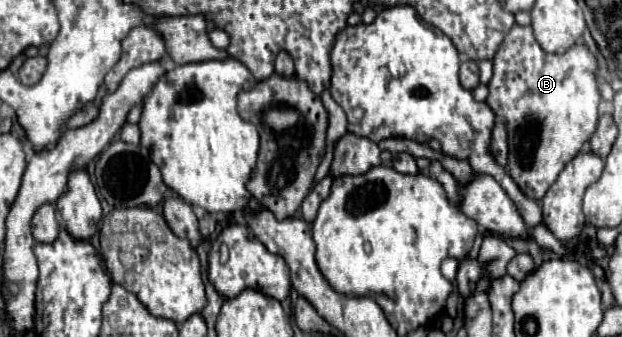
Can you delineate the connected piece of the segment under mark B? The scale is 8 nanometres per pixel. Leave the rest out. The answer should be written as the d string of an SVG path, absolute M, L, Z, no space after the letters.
M515 24L501 42L493 58L493 78L489 82L487 104L499 118L505 120L509 140L509 174L529 198L541 200L549 190L549 186L557 180L565 164L579 154L581 146L597 130L599 120L597 108L601 102L601 94L595 72L597 72L597 58L583 42L573 44L565 54L549 54L537 44L531 26L519 24Z

